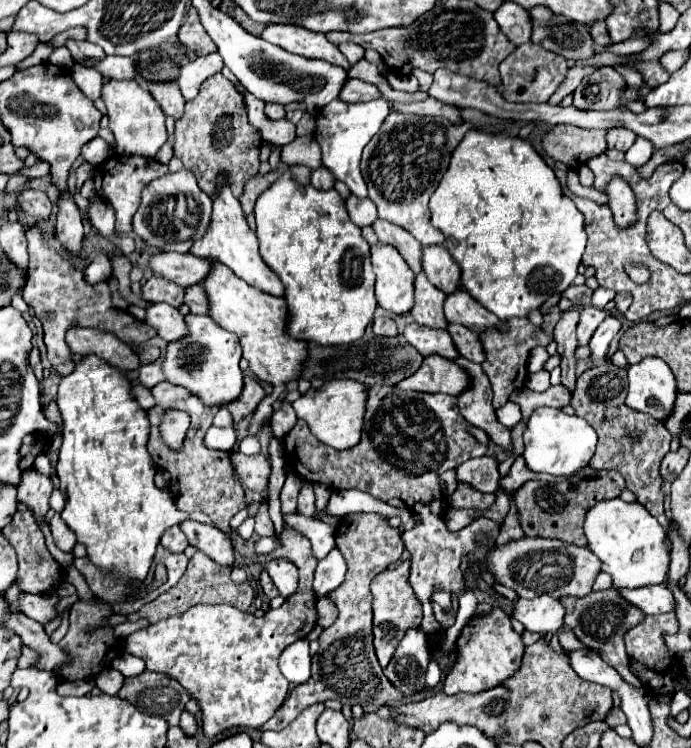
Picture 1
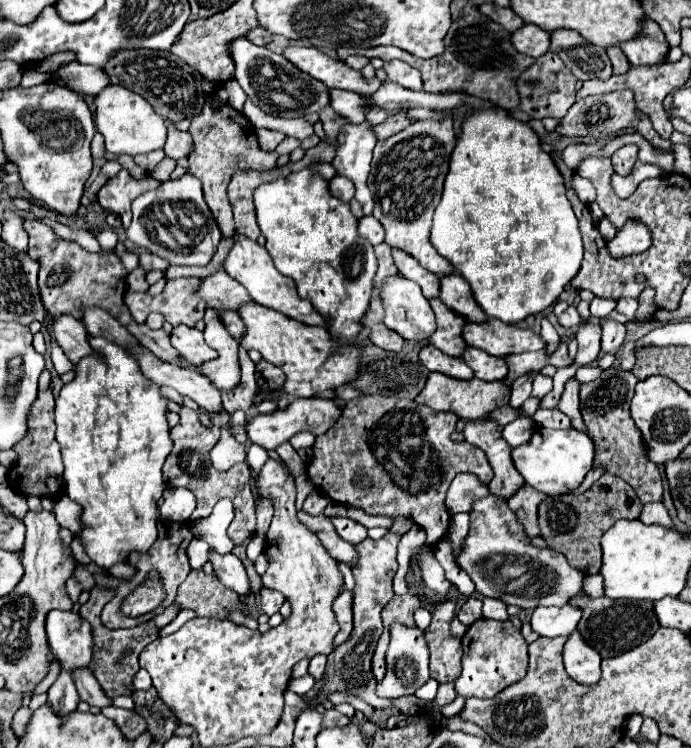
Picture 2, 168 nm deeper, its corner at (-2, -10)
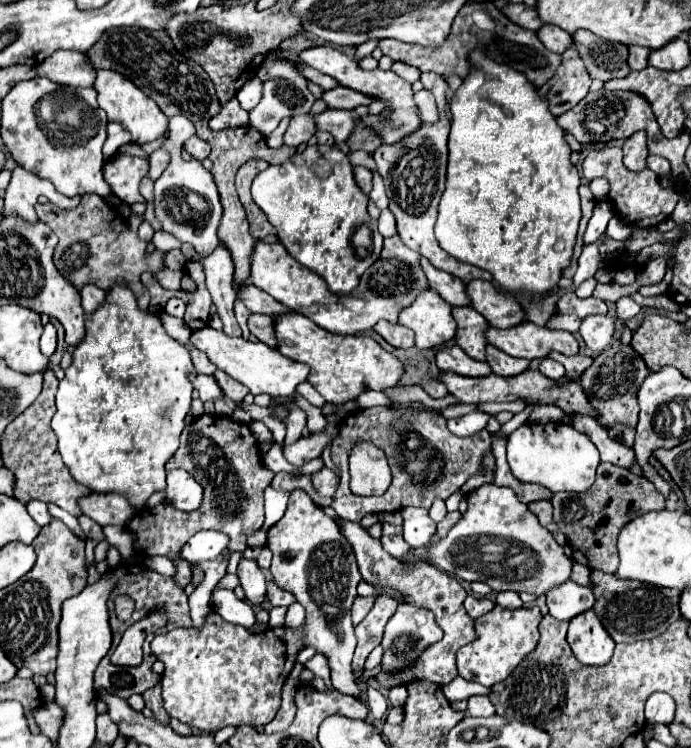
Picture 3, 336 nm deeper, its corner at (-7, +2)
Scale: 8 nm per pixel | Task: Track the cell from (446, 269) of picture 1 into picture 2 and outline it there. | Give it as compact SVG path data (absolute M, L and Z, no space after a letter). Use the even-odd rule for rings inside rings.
M458 274L442 276L440 298L450 310L458 312L468 322L486 322L486 314L478 308L476 300L472 296L472 288L470 288L470 284L466 284L466 280L462 276L458 276Z

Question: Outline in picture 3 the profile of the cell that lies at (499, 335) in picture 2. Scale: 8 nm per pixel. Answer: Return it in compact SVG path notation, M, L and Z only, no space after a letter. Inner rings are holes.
M529 320L511 328L487 328L485 338L489 344L501 348L509 356L519 358L545 358L551 350L563 352L567 356L577 354L579 344L571 332L553 330L547 326L537 326Z

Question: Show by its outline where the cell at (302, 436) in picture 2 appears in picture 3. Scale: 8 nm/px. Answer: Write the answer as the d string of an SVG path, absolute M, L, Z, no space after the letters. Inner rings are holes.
M296 394L293 398L294 403L307 413L307 428L311 433L319 433L323 431L327 422L322 414L322 409L313 406L300 394Z

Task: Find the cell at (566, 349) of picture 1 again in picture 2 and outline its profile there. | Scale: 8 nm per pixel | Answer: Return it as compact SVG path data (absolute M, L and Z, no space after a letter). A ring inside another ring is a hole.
M574 378L568 380L568 384L564 388L564 394L562 394L560 402L558 402L558 410L564 412L570 418L570 424L572 424L574 430L586 432L584 420L580 416L580 406L578 406L578 388L580 388L580 382L576 382Z

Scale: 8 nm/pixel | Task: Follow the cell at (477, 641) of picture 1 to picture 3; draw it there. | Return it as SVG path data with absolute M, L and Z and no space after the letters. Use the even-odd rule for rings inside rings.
M495 606L489 614L477 618L475 620L477 638L457 652L459 676L463 676L465 680L479 682L487 688L505 680L517 668L517 664L535 650L539 642L539 630L537 630L539 622L541 622L541 614L537 606L519 608L519 610L503 610Z

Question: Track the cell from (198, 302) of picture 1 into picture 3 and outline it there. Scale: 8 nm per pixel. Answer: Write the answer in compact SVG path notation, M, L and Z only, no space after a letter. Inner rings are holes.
M251 314L247 320L247 326L251 334L255 334L261 342L275 348L275 330L273 330L273 318L265 314Z

